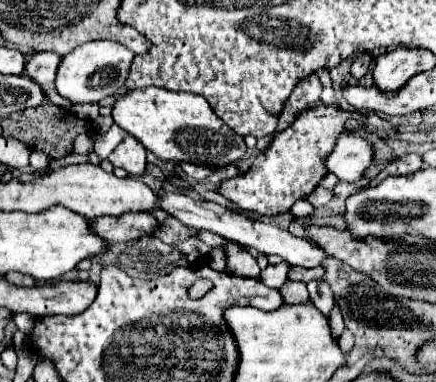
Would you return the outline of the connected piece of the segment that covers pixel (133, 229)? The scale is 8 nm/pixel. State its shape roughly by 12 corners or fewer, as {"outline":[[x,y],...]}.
{"outline":[[148,212],[102,216],[90,222],[106,242],[152,236],[160,222]]}

